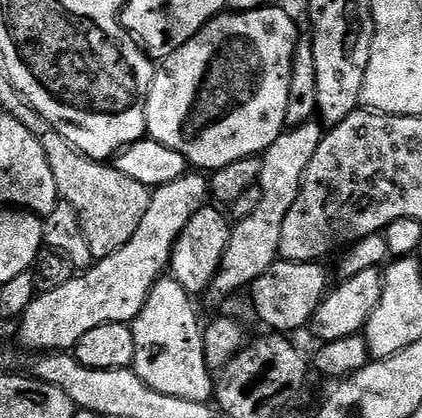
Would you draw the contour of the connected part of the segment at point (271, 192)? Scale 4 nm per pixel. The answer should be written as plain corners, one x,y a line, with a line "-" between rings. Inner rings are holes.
308,122
300,128
287,128
279,135
277,142
273,142
273,146
262,153
263,165
257,185
261,190
261,202
257,210
249,214
249,218
238,221
232,227
225,258
221,258
221,266
209,289
209,296
213,299
231,296
242,288
244,291
275,263
279,256
281,226
285,226
285,214
289,214
289,210
293,210
293,202
297,202
307,164
313,162
313,154
317,154
317,146
323,140
324,131
324,125
319,122

